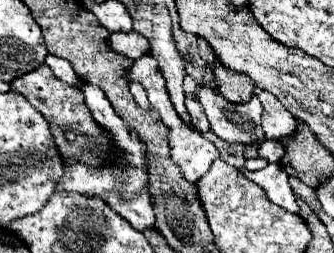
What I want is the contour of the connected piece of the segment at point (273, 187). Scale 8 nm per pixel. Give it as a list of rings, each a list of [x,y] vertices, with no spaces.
[[[269,164],[267,168],[257,170],[257,172],[249,172],[243,168],[241,172],[249,180],[253,180],[257,186],[261,186],[273,204],[277,204],[293,214],[299,212],[299,206],[295,202],[291,186],[289,186],[289,174],[279,164]]]

